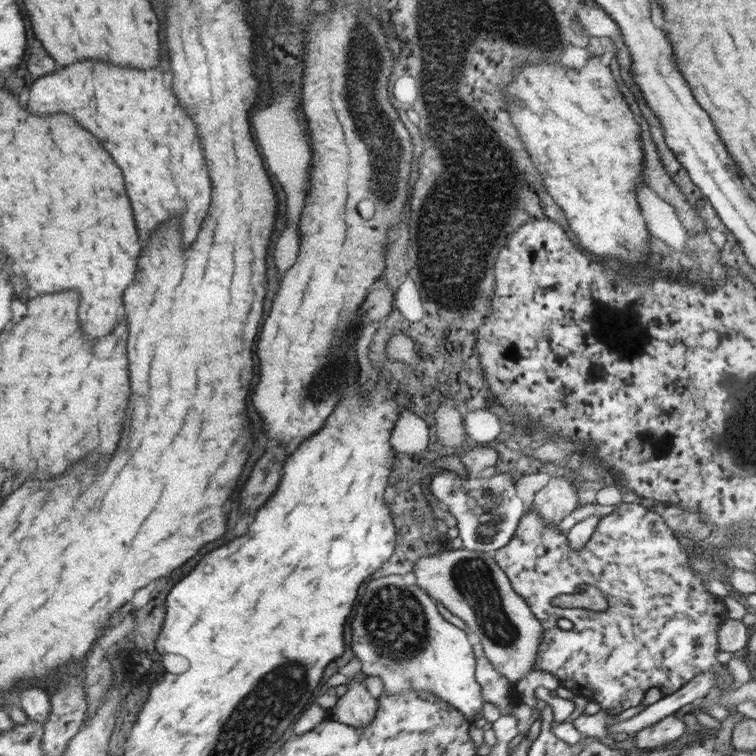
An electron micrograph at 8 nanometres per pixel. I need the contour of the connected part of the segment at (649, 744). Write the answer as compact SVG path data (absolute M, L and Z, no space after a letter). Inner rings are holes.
M670 715L635 733L636 746L656 750L656 748L662 748L673 740L677 740L685 731L686 727L682 718Z

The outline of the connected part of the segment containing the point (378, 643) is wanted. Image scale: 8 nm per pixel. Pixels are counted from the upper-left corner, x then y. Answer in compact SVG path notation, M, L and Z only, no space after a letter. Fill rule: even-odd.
M398 574L372 580L350 626L352 650L362 662L361 672L378 676L386 694L423 690L446 700L467 720L474 720L482 712L482 690L474 678L476 660L466 632L444 620L434 600L418 585L406 584ZM398 596L404 598L404 604L396 604ZM394 608L402 610L394 612Z

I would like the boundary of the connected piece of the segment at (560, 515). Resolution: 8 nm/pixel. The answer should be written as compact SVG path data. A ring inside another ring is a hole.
M553 477L540 491L536 492L530 509L538 512L549 526L556 526L577 508L580 495L568 479Z

